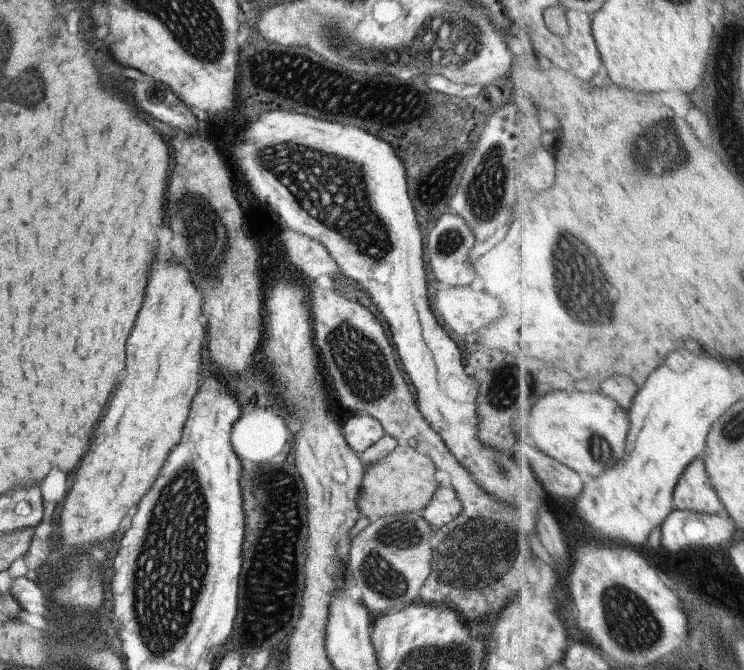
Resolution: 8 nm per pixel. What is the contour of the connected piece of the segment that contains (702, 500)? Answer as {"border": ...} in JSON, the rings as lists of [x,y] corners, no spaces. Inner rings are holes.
{"border":[[[697,460],[693,468],[685,473],[685,480],[677,484],[677,506],[683,510],[700,510],[710,514],[719,514],[727,517],[725,506],[717,499],[714,491],[709,485],[709,478],[705,471],[705,462]]]}

